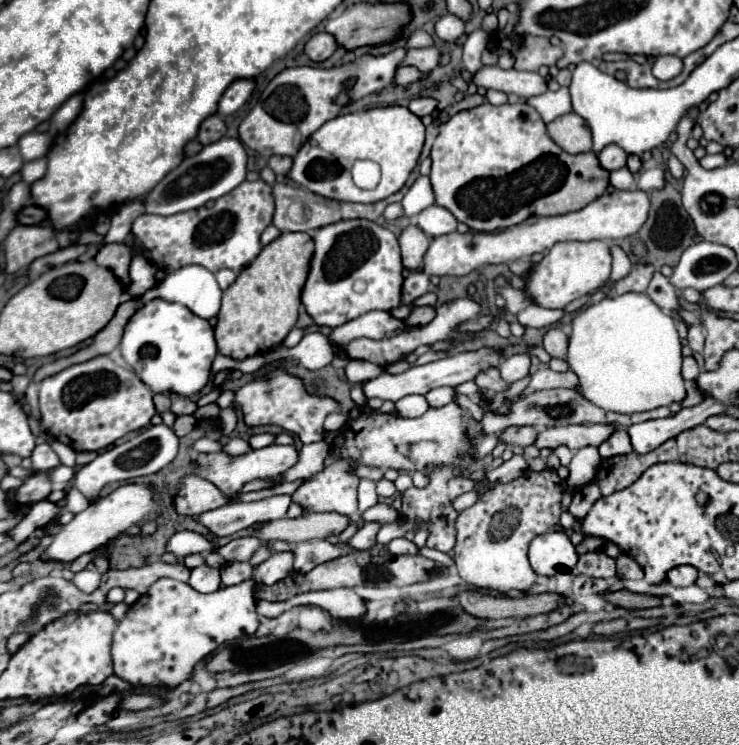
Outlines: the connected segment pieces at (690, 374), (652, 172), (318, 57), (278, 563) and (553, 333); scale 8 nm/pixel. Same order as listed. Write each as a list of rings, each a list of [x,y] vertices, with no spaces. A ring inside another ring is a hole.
[[[690,355],[690,357],[684,357],[684,363],[682,363],[682,377],[686,381],[694,381],[696,377],[700,375],[700,367],[696,363],[696,359]]]
[[[652,167],[652,169],[640,171],[640,175],[638,175],[638,189],[640,191],[662,189],[664,185],[666,185],[666,177],[664,177],[664,169],[662,167]]]
[[[316,33],[308,39],[308,43],[304,45],[304,55],[314,61],[320,63],[324,59],[328,59],[334,51],[336,51],[336,41],[332,41],[332,35],[328,33]]]
[[[292,551],[274,553],[268,561],[264,561],[262,565],[258,565],[254,569],[254,581],[264,583],[264,585],[272,585],[272,583],[284,579],[292,571],[292,559],[294,559]]]
[[[550,327],[542,337],[542,347],[550,353],[550,357],[564,357],[566,345],[568,345],[568,335],[558,327]]]

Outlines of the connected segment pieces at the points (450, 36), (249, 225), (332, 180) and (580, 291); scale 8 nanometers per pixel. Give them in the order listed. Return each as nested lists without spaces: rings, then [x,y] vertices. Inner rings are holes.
[[[444,15],[436,23],[436,35],[444,41],[458,41],[464,35],[464,21],[456,15]]]
[[[256,179],[240,183],[234,191],[216,199],[214,207],[200,207],[172,217],[140,215],[132,223],[132,233],[148,259],[164,271],[174,271],[186,265],[202,265],[212,273],[224,267],[240,271],[260,253],[260,233],[272,223],[272,211],[272,185]]]
[[[374,107],[360,113],[338,115],[326,121],[314,135],[310,135],[310,139],[296,153],[292,169],[286,177],[326,199],[354,203],[380,201],[402,189],[410,171],[416,167],[424,137],[426,133],[420,117],[410,113],[406,107]],[[356,159],[372,159],[382,163],[382,181],[376,189],[364,191],[352,183],[350,167]]]
[[[566,241],[556,243],[544,259],[530,269],[526,293],[534,303],[548,309],[564,309],[570,301],[584,297],[604,285],[610,277],[610,249],[606,241]]]

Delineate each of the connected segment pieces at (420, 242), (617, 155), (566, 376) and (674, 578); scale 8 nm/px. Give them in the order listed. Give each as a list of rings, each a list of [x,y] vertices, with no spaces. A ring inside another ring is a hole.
[[[408,225],[406,229],[402,229],[400,237],[400,249],[402,249],[402,263],[408,271],[418,271],[422,257],[428,249],[428,237],[426,233],[418,227],[418,225]]]
[[[606,145],[600,153],[598,153],[598,159],[600,159],[600,165],[608,171],[614,171],[614,169],[620,169],[626,165],[626,153],[624,149],[620,149],[618,145]]]
[[[538,369],[532,375],[530,385],[524,389],[524,395],[538,391],[538,389],[556,389],[556,387],[578,387],[578,377],[572,371],[566,373],[554,373],[552,369]]]
[[[678,565],[668,571],[668,581],[674,587],[688,587],[696,581],[696,577],[698,577],[698,569],[692,565]]]

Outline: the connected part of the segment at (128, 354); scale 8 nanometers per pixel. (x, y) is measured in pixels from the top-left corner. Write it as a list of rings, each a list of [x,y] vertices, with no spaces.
[[[152,299],[126,323],[120,353],[152,391],[176,391],[178,395],[192,397],[208,383],[210,377],[210,367],[216,357],[214,329],[206,319],[194,315],[180,303]]]

